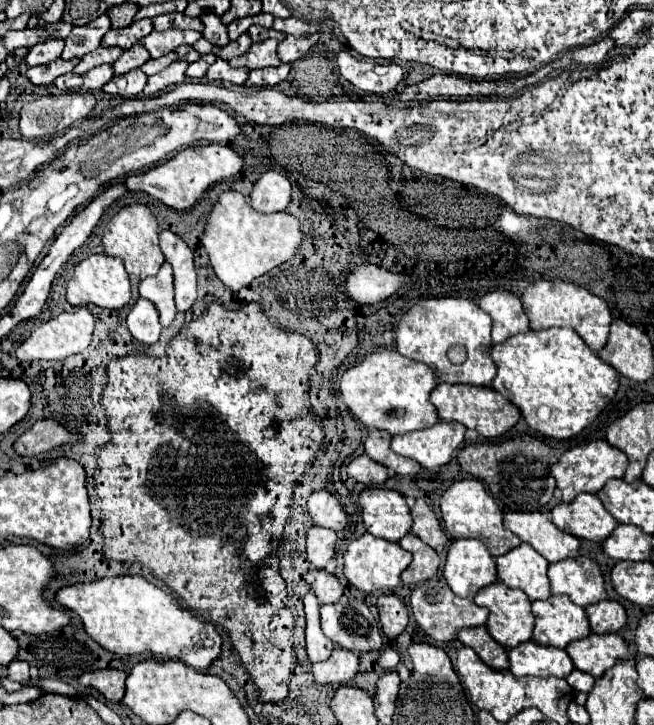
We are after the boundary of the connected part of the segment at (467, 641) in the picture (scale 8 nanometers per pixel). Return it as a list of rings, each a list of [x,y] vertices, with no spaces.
[[[468,627],[468,629],[460,629],[456,633],[456,639],[462,641],[466,647],[472,647],[480,659],[490,665],[492,669],[508,669],[508,655],[506,649],[490,637],[490,633],[486,631],[486,627]]]

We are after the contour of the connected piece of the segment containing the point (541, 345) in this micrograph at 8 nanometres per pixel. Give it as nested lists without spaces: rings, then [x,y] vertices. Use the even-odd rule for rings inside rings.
[[[544,329],[544,331],[526,331],[510,337],[504,343],[492,345],[488,349],[490,357],[498,367],[498,375],[492,381],[492,389],[512,401],[520,411],[524,421],[544,437],[568,439],[588,427],[606,403],[614,397],[618,389],[618,373],[614,367],[604,363],[596,353],[588,349],[582,337],[574,329]]]

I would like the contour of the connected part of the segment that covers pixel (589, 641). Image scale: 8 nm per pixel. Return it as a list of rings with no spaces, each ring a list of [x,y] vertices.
[[[590,633],[584,639],[572,641],[566,647],[566,653],[574,661],[574,667],[592,675],[602,677],[604,671],[614,667],[622,659],[630,659],[628,643],[620,635],[596,635]]]

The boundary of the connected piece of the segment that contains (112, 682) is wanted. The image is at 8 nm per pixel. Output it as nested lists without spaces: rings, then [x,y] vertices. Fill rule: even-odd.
[[[98,669],[92,673],[84,673],[78,683],[82,687],[98,689],[108,701],[122,701],[124,697],[124,681],[126,673],[120,669]]]

